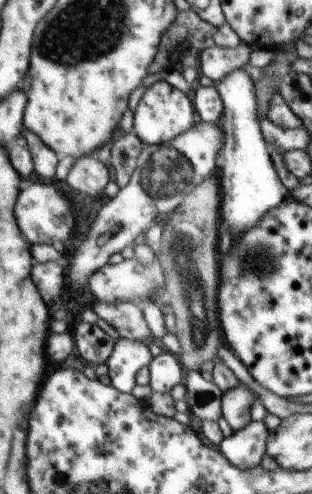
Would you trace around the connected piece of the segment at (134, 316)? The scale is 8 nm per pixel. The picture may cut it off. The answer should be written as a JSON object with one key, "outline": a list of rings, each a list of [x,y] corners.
{"outline":[[[94,300],[91,310],[97,314],[97,318],[104,320],[110,328],[116,330],[119,339],[146,342],[153,338],[141,310],[131,302],[104,304]]]}

